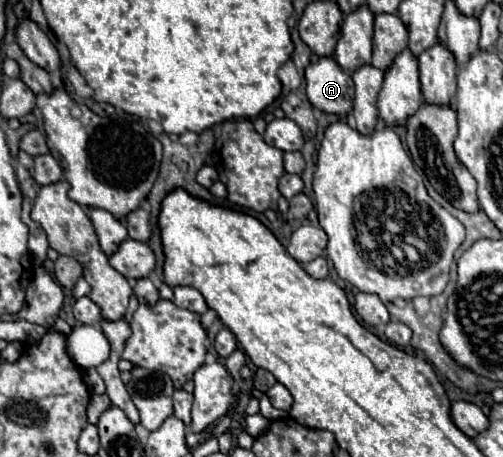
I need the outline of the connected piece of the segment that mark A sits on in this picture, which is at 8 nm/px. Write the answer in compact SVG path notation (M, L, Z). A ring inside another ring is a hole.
M318 57L306 67L306 95L314 107L326 113L338 113L346 115L352 109L352 99L354 99L354 83L350 73L342 71L342 67L332 59L332 57Z

